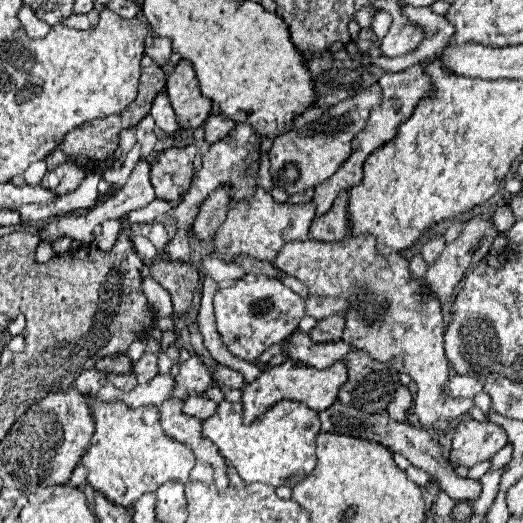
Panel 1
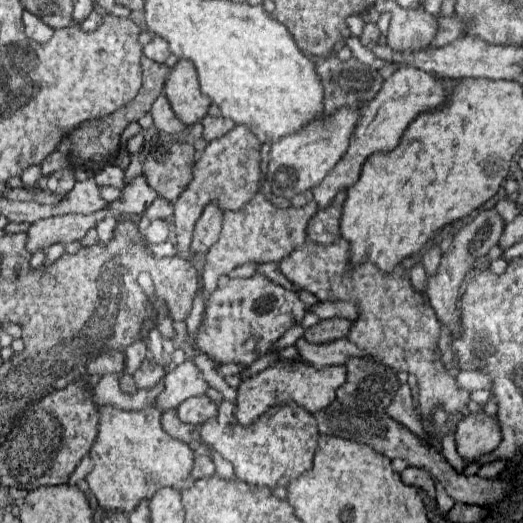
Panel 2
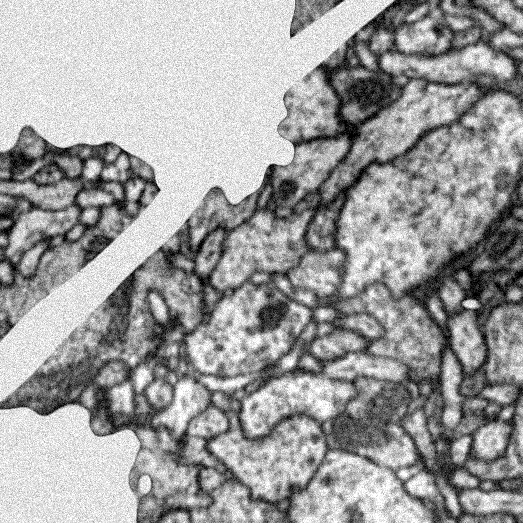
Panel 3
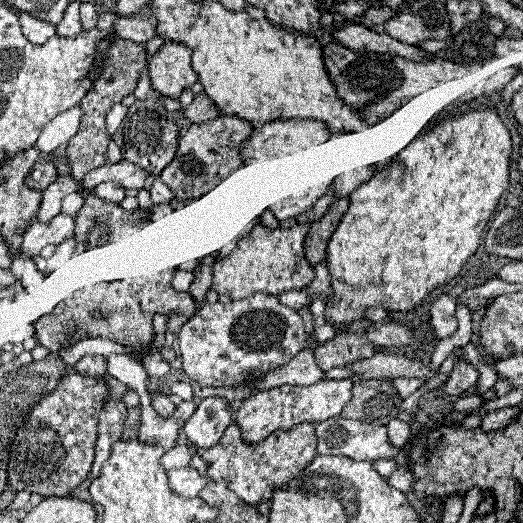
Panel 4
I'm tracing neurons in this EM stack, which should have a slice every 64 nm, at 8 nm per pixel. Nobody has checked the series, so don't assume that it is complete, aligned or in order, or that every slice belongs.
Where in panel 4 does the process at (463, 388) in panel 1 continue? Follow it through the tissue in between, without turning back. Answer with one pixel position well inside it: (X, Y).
(522, 371)

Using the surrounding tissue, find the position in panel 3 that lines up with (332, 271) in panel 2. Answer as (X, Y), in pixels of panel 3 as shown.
(340, 280)

